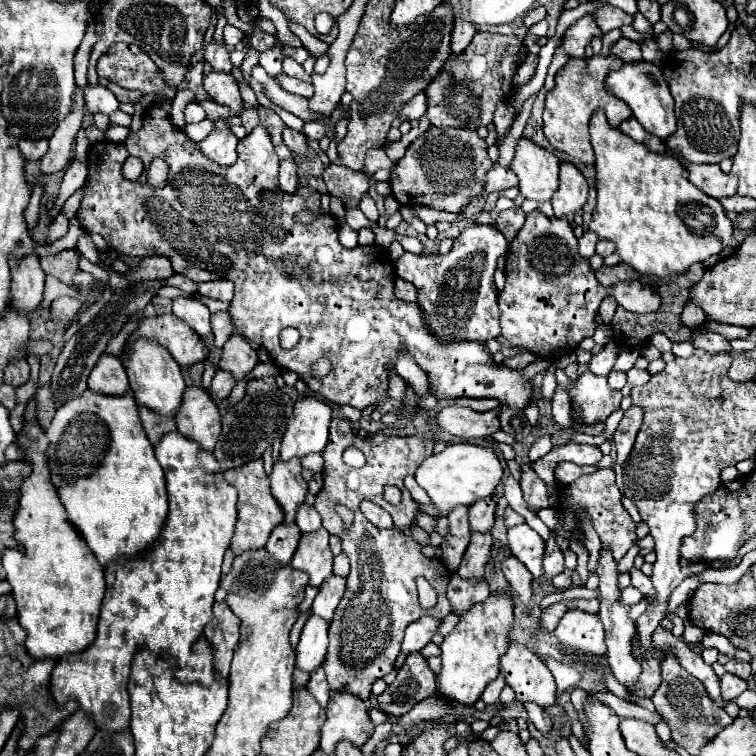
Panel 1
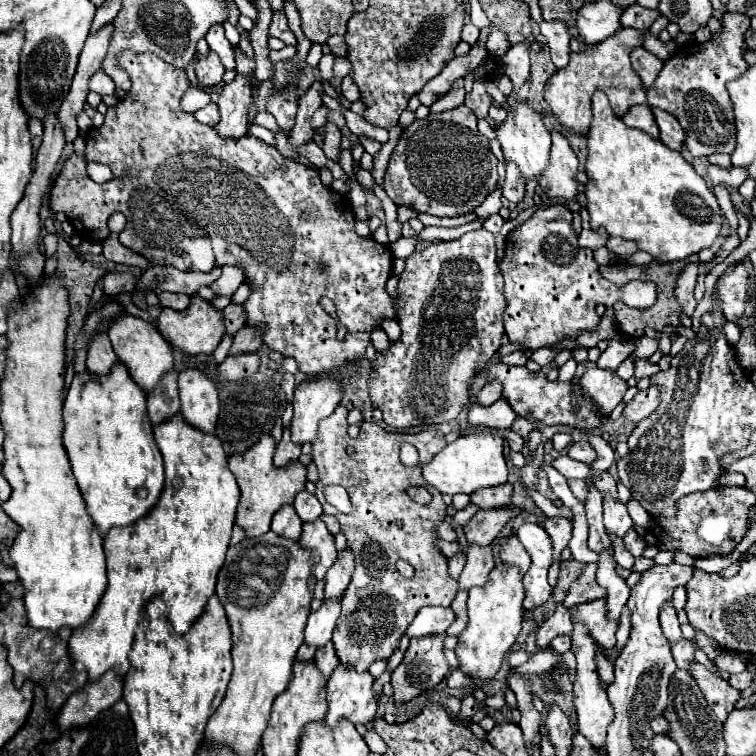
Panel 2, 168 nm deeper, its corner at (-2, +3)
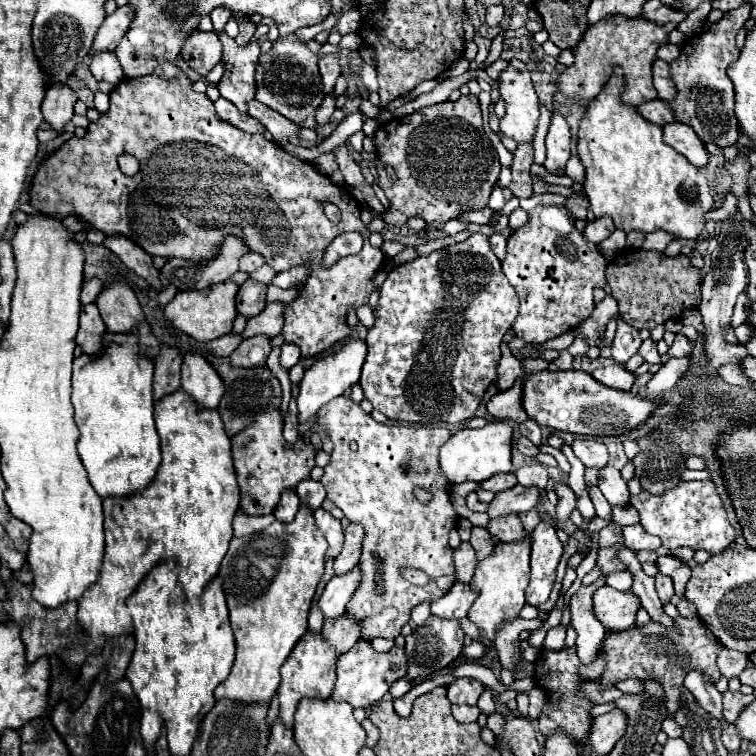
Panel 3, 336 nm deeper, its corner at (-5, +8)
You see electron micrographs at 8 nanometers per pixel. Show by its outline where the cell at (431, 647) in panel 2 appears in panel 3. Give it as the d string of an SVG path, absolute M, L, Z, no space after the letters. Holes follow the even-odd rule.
M429 616L429 620L415 628L411 636L407 636L405 644L405 656L407 656L407 674L405 678L409 682L419 682L425 678L431 678L435 672L451 666L459 656L463 648L463 630L459 622L453 620L439 620L437 616Z

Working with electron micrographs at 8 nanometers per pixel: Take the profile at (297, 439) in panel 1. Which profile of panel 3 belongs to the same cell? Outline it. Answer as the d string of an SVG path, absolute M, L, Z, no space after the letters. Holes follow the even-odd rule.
M349 340L341 350L331 352L331 354L319 358L309 370L305 370L305 376L303 376L301 384L299 384L299 396L297 396L299 424L303 424L309 418L313 418L323 404L331 402L333 398L343 396L345 390L349 390L353 384L359 382L361 366L365 362L365 356L367 356L365 342L363 340Z

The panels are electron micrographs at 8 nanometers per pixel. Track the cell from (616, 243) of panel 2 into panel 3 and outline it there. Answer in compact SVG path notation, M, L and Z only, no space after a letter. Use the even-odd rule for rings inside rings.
M653 232L653 234L647 234L643 238L643 244L641 248L643 250L665 250L665 246L671 242L671 236L667 236L665 232Z

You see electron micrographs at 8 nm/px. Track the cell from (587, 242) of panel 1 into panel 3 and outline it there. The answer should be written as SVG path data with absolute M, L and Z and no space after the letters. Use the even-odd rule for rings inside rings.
M603 216L603 218L595 218L593 222L589 222L587 228L585 228L585 232L583 232L583 236L585 236L587 242L599 244L599 242L603 242L605 238L609 238L613 230L615 230L613 220L611 220L609 216Z

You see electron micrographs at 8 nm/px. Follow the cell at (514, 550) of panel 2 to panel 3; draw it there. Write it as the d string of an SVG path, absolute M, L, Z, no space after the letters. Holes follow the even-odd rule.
M501 516L499 520L489 520L487 530L495 536L499 536L501 542L519 542L525 538L525 528L517 516Z

